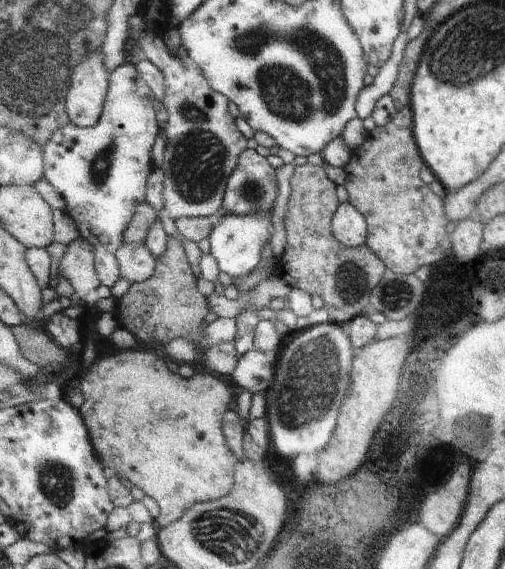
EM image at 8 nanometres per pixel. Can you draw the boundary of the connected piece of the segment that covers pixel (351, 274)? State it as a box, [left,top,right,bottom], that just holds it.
[275,163,388,325]

